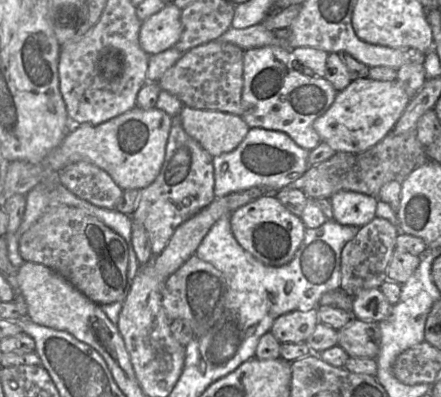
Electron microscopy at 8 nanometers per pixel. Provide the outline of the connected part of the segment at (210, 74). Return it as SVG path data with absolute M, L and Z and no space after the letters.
M218 40L199 45L184 52L158 85L161 91L177 97L187 107L242 116L243 53L240 47Z

